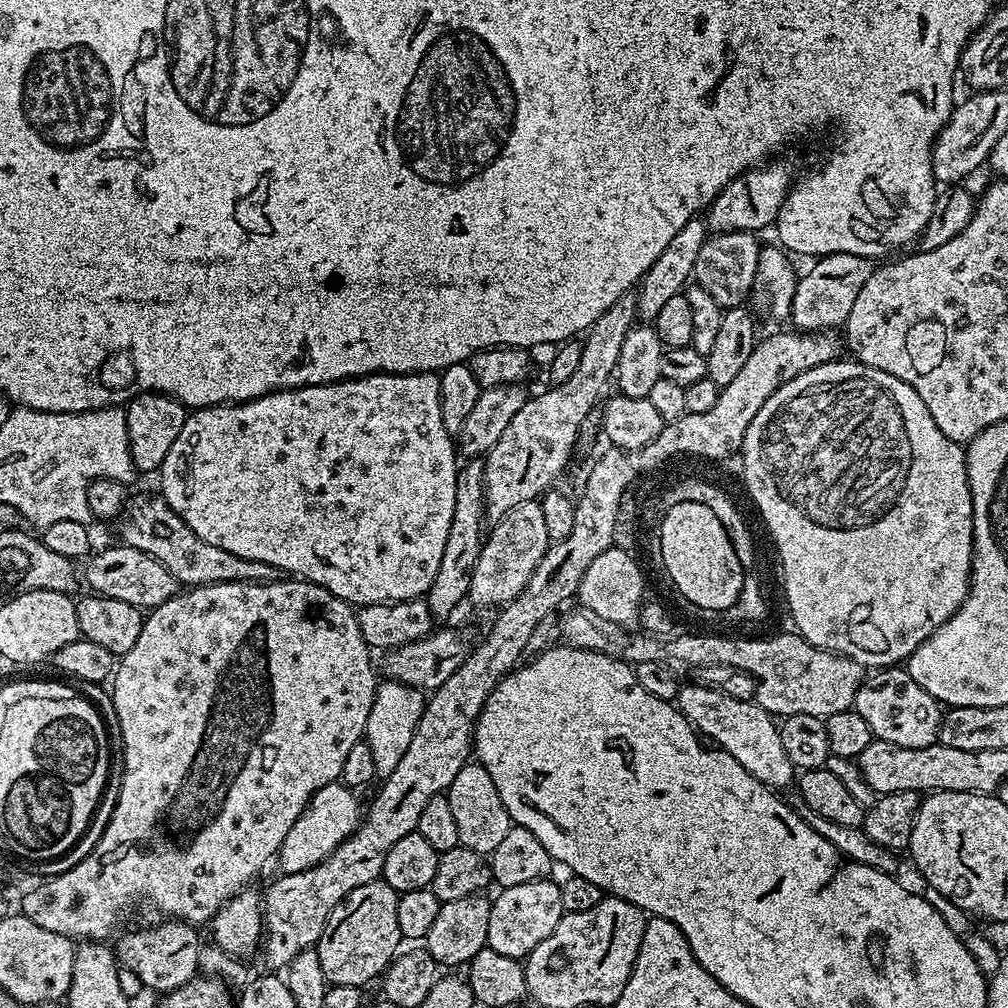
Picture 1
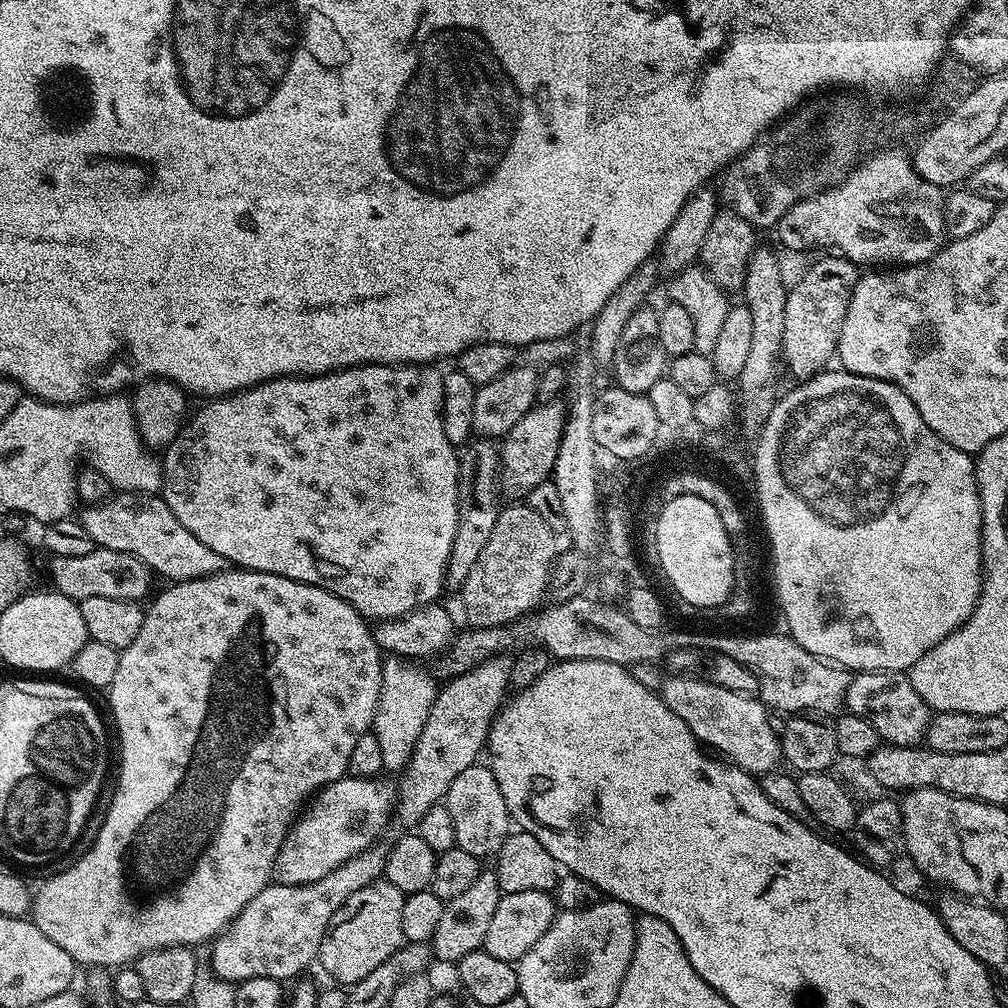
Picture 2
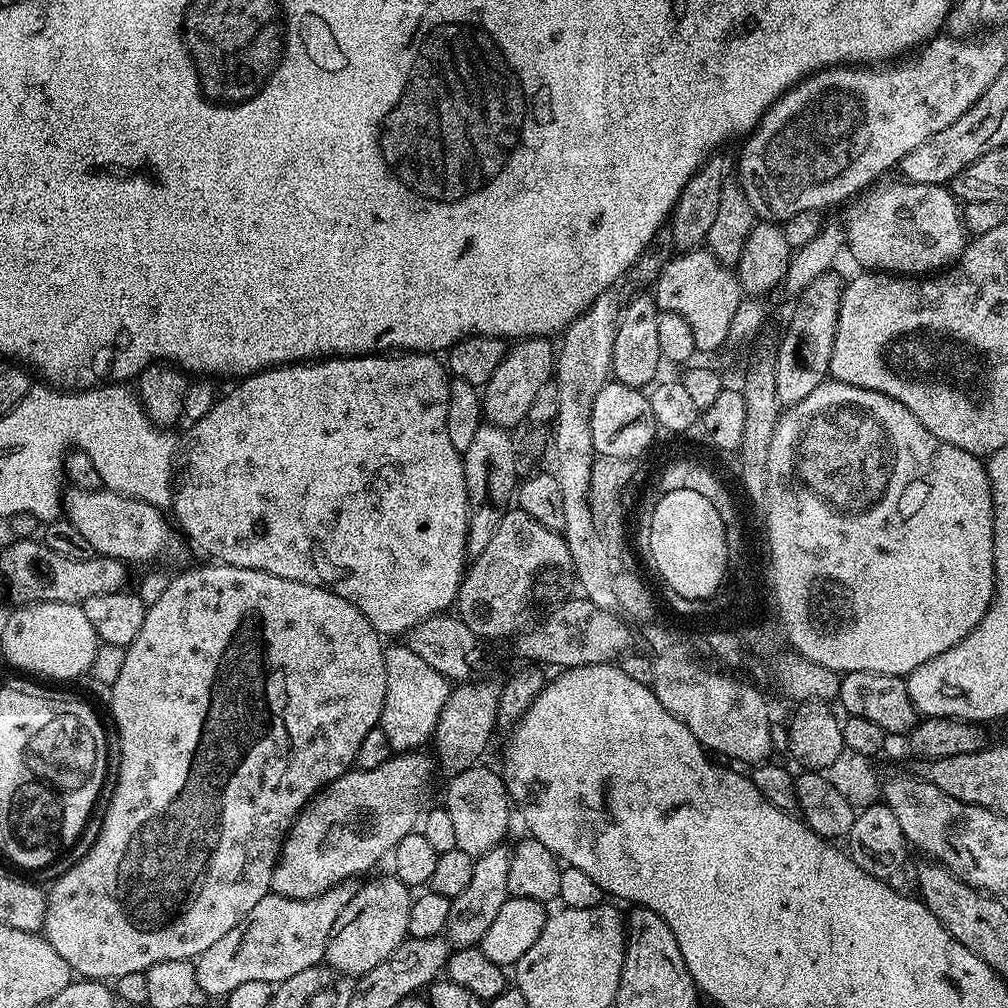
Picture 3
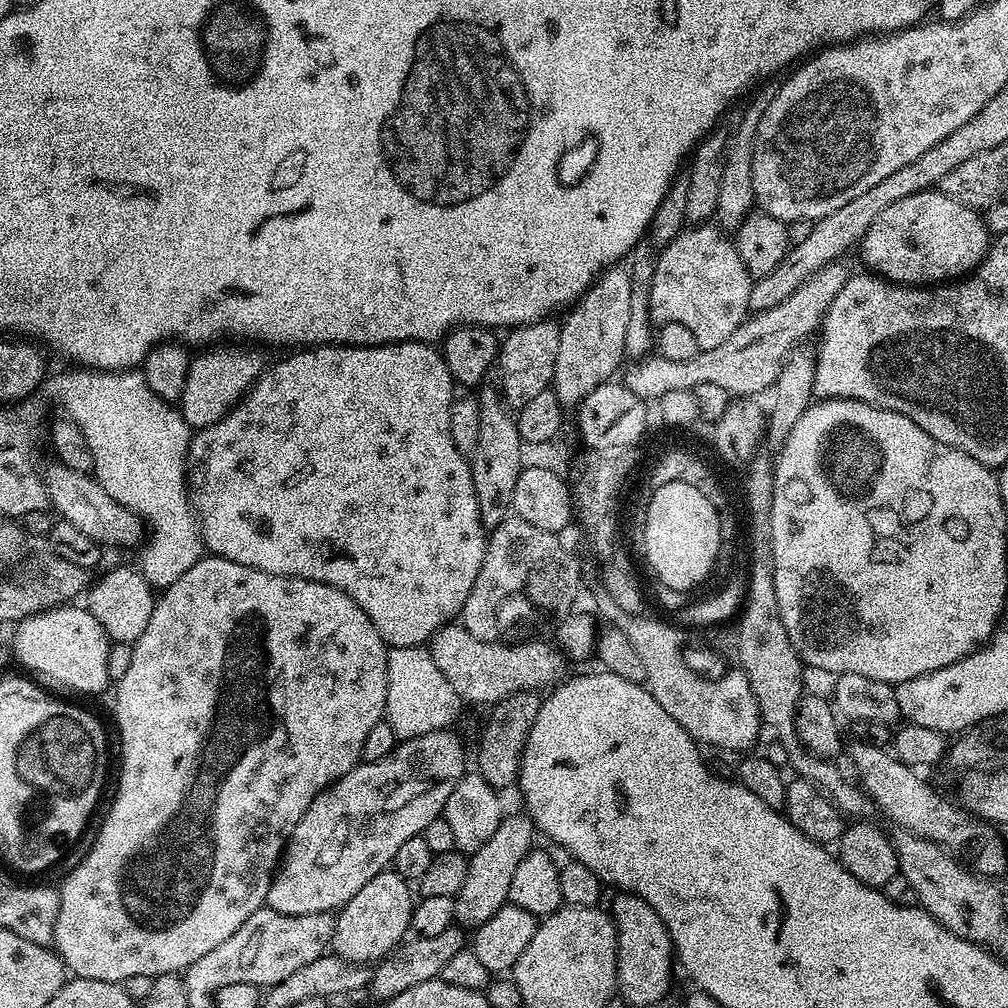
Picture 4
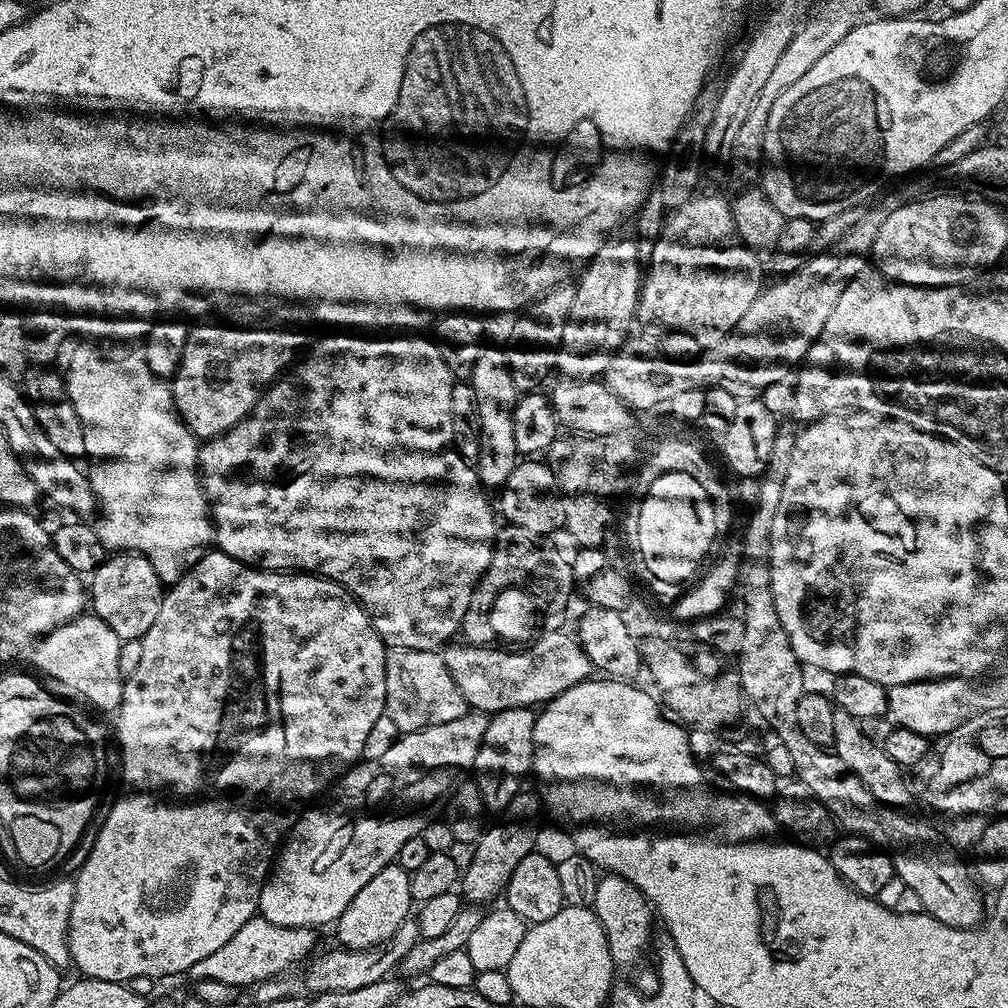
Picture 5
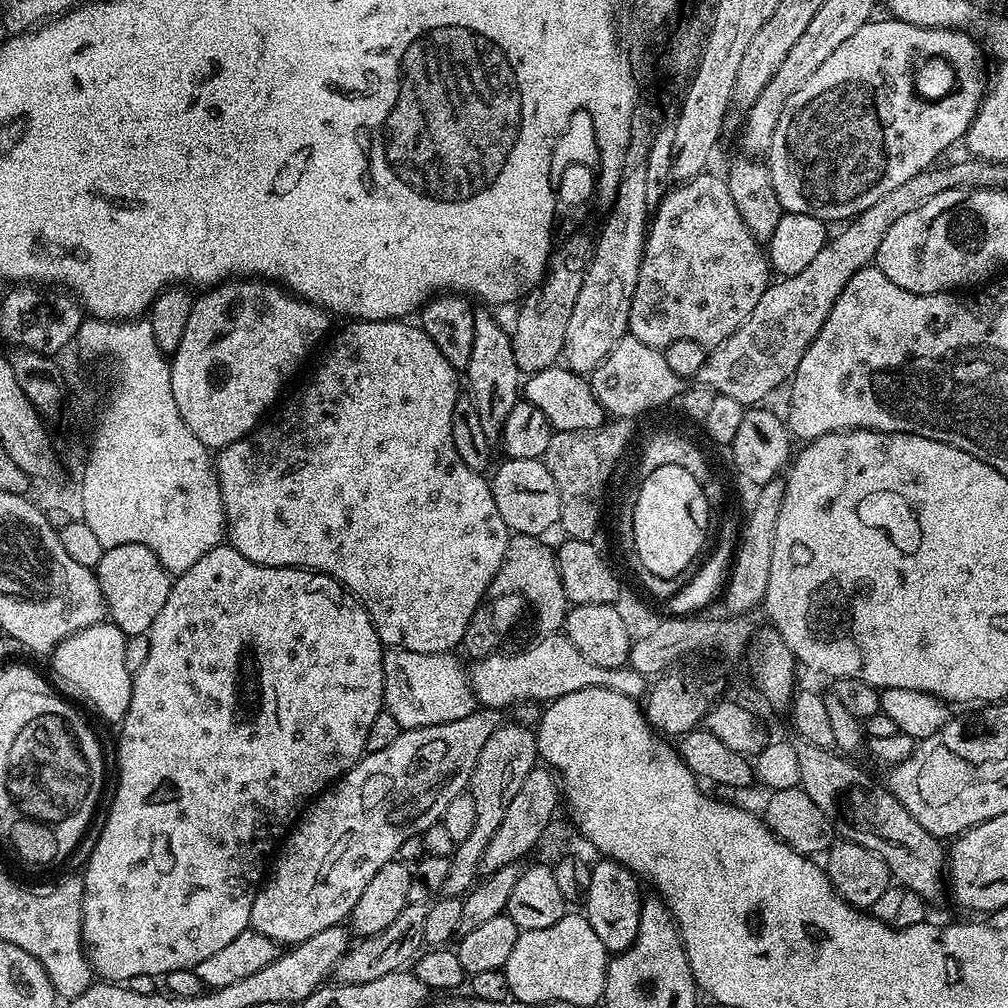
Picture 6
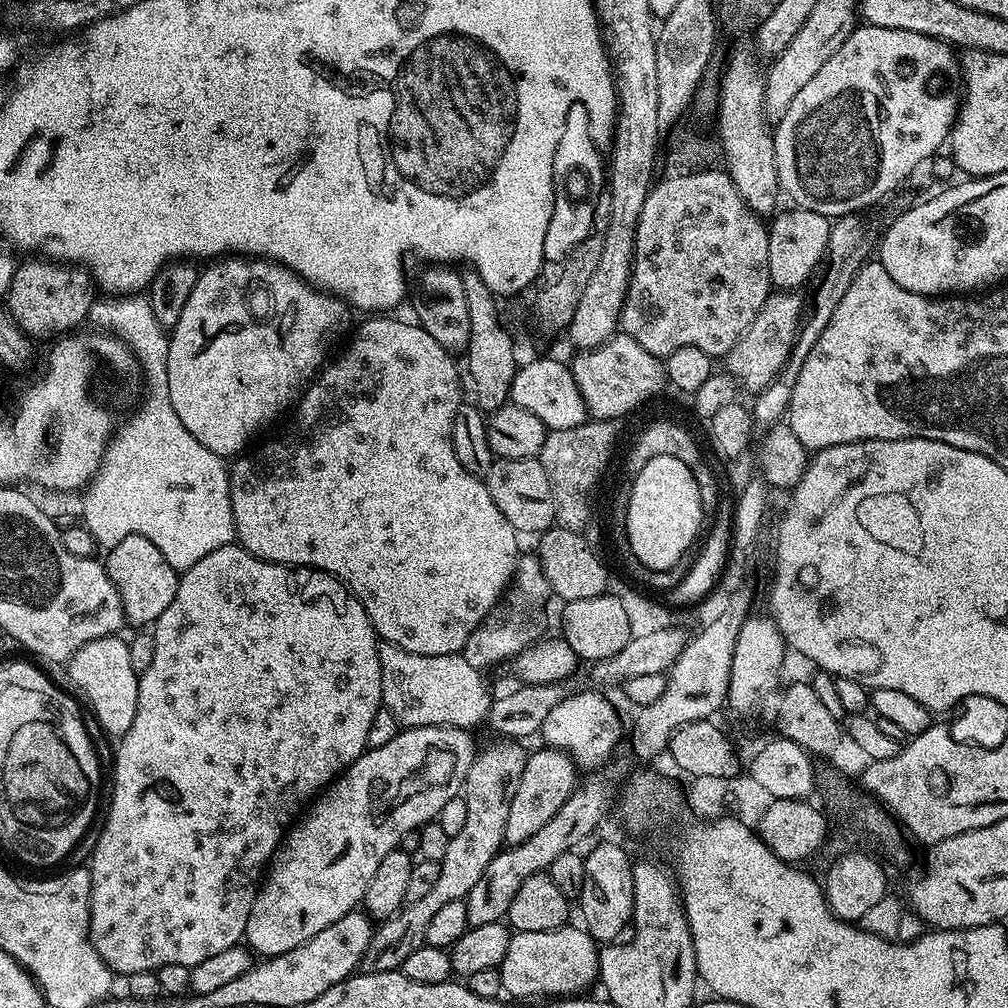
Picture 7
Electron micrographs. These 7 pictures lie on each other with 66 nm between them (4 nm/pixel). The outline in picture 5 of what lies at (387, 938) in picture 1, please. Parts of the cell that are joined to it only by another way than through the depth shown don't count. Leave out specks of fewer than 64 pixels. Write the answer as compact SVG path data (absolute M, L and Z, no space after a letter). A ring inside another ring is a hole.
M390 863L378 870L378 874L374 874L374 878L370 878L370 882L366 882L358 894L354 894L354 902L342 910L334 925L336 936L340 939L337 941L343 947L354 950L378 946L386 942L386 938L390 938L390 934L394 934L394 930L398 930L404 920L409 919L412 907L414 901L410 894L410 873L399 864Z

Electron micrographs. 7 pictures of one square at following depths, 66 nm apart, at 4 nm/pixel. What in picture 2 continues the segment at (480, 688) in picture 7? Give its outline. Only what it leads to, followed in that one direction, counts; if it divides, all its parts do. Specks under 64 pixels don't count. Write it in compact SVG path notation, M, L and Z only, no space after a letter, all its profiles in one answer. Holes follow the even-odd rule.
M388 656L384 660L382 690L370 731L378 738L378 746L382 749L382 762L389 773L399 773L408 763L412 751L416 749L418 736L426 726L430 708L434 706L438 680L429 669L428 672L424 666L402 656Z

